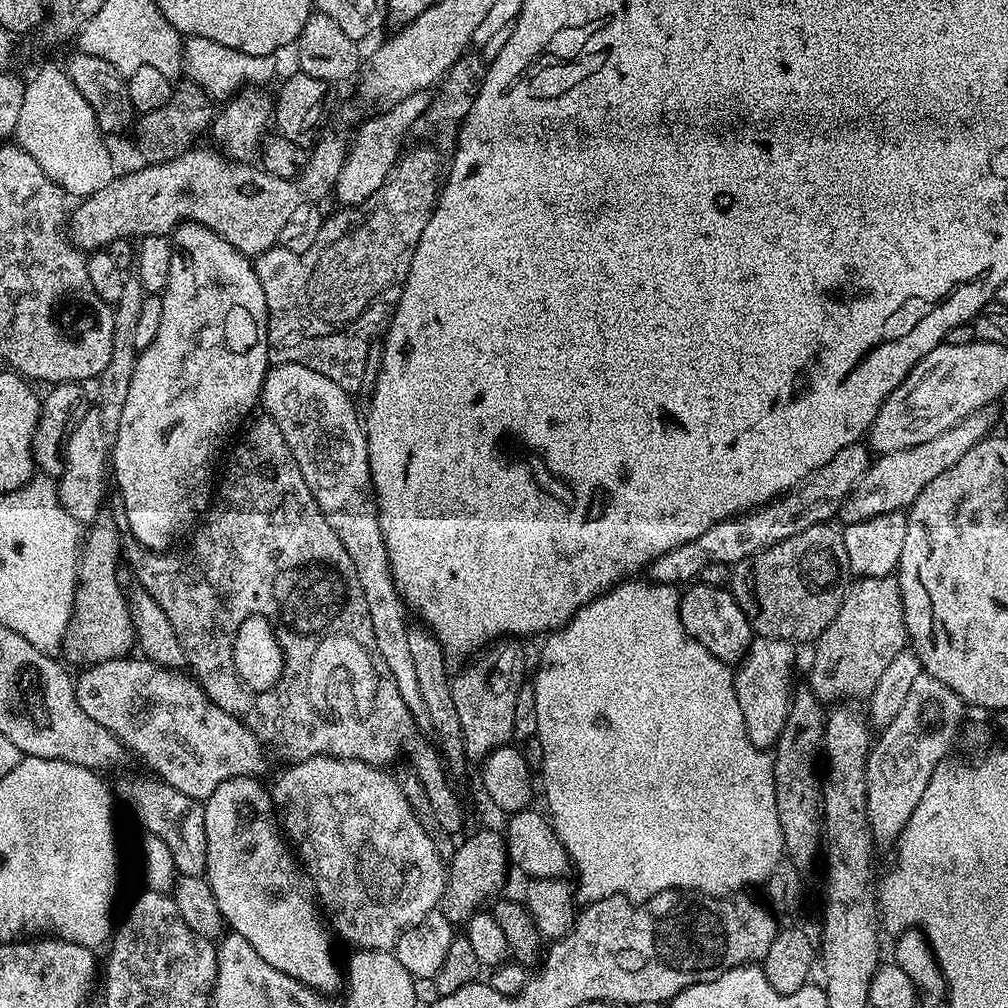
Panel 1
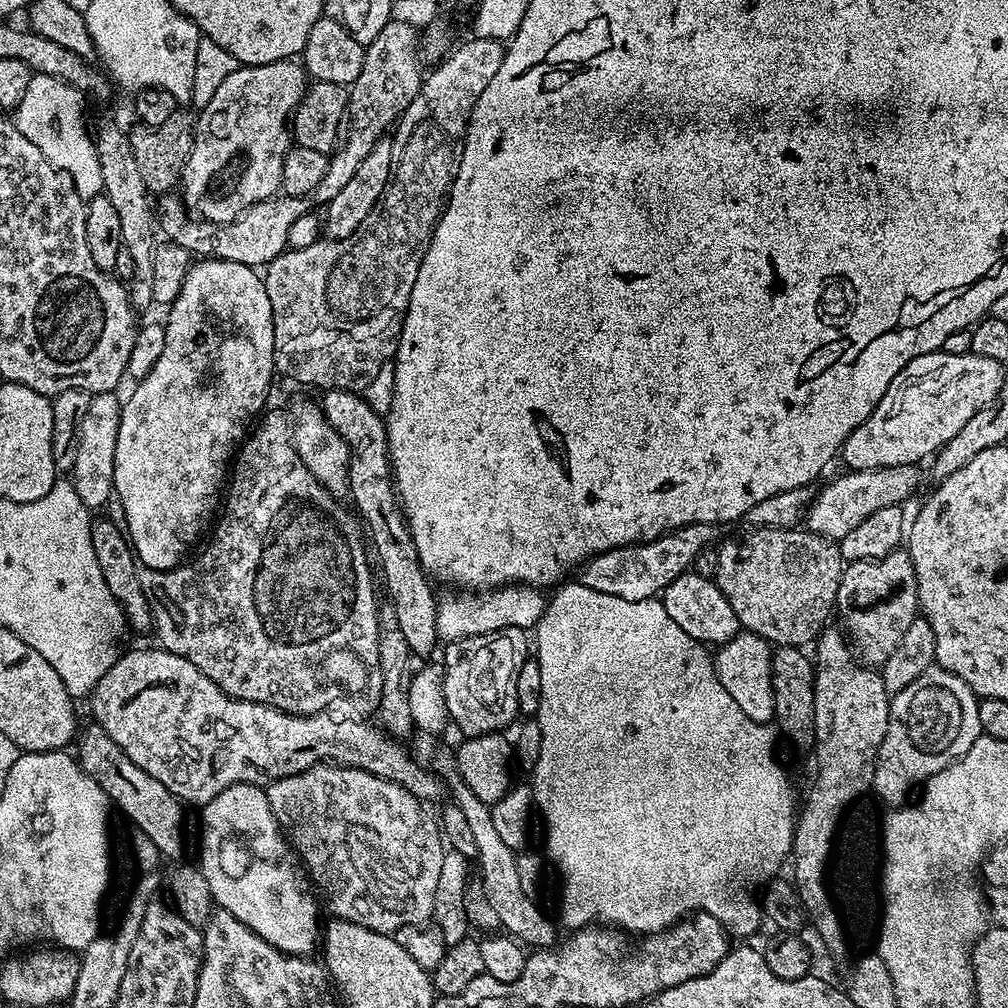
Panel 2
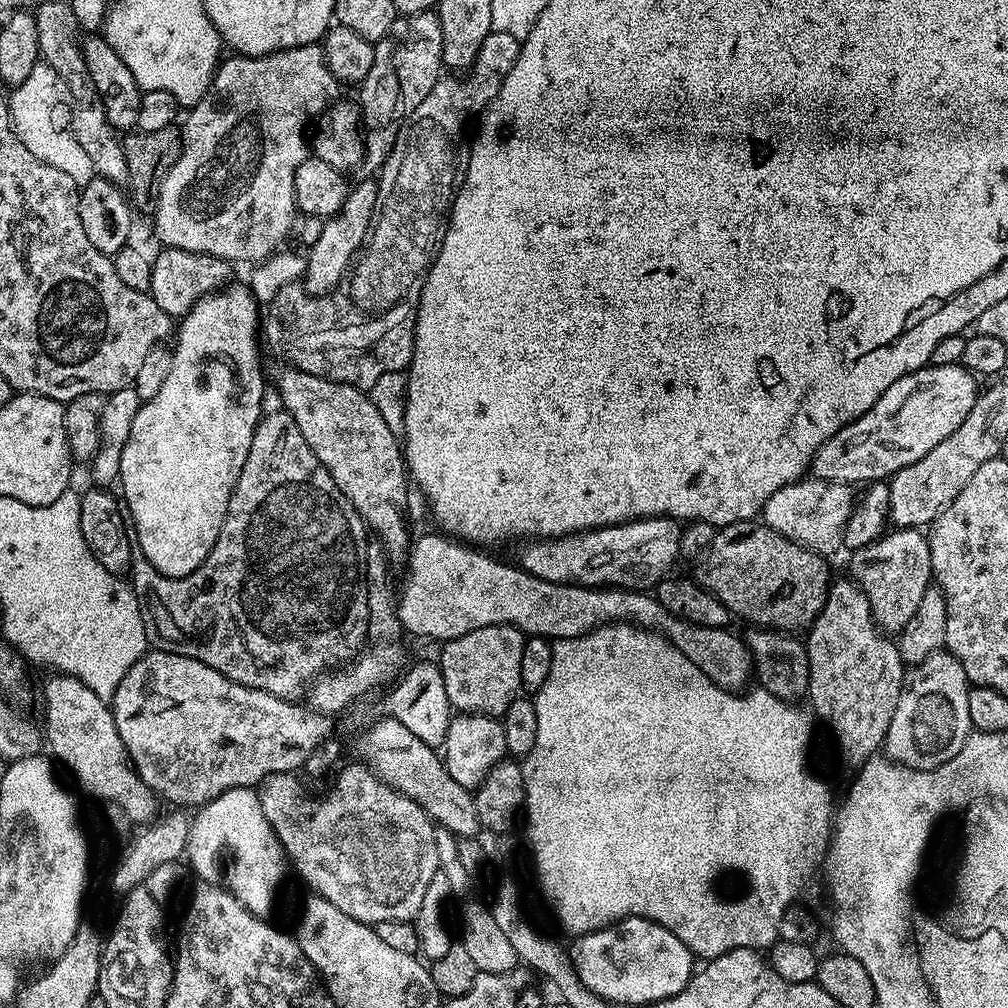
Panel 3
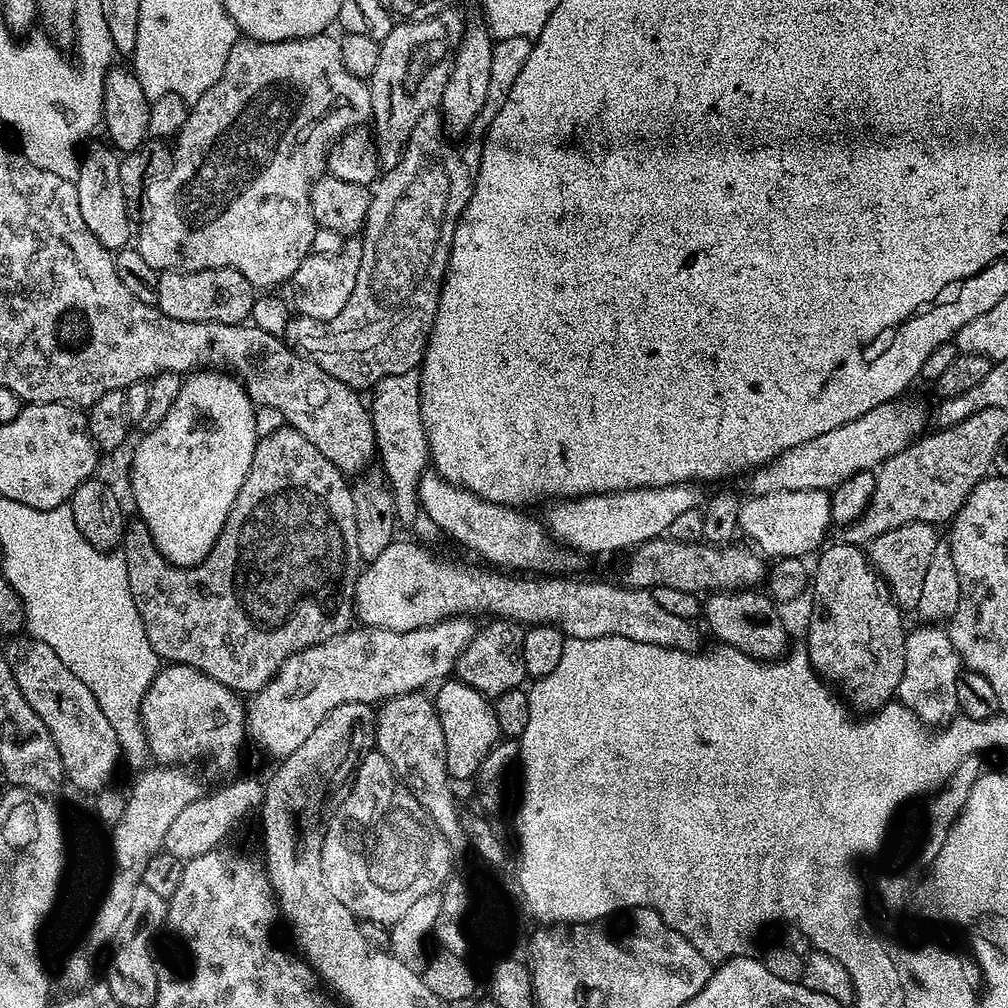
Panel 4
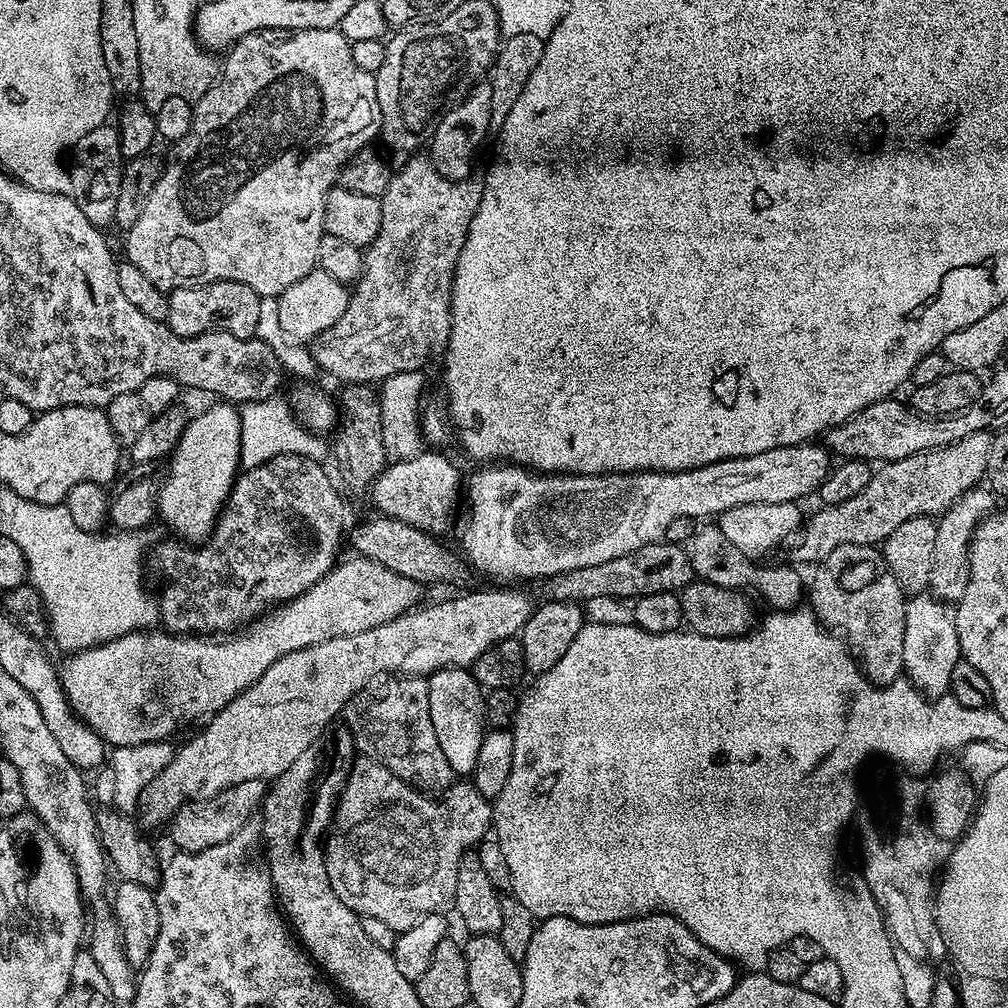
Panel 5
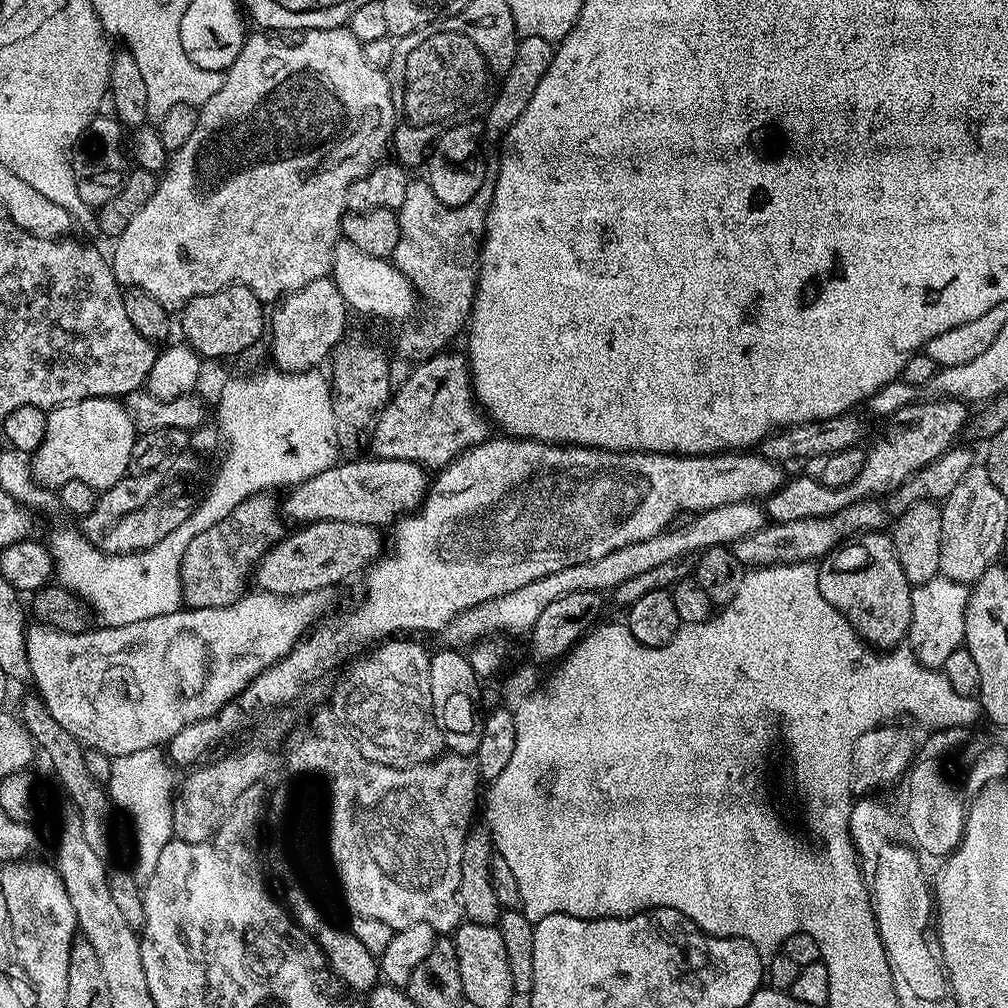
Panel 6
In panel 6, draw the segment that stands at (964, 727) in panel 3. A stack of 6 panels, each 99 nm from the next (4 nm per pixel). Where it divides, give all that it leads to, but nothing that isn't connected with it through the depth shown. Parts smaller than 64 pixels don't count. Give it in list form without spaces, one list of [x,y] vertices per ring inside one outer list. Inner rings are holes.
[[[942,575],[928,583],[913,587],[911,592],[912,613],[906,644],[922,666],[937,670],[943,669],[946,658],[950,658],[950,654],[954,654],[954,650],[958,650],[963,645],[969,595],[969,585],[954,582]]]

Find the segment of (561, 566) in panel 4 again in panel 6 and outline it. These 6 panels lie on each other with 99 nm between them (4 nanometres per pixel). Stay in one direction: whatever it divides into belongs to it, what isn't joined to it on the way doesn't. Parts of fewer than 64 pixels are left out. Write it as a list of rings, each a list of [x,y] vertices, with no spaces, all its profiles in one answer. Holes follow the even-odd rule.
[[[360,458],[349,459],[352,460],[349,464],[337,462],[332,468],[293,487],[287,493],[289,496],[282,500],[283,515],[289,521],[300,520],[296,522],[337,520],[385,526],[420,507],[430,483],[424,465],[405,460],[356,459]]]

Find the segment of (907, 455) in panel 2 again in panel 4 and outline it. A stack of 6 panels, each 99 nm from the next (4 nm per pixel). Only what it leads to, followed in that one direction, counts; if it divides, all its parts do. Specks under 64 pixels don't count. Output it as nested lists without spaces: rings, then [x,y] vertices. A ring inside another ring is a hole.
[[[897,398],[862,414],[862,418],[848,420],[842,426],[830,430],[830,434],[818,434],[810,442],[794,446],[776,456],[769,464],[762,464],[751,473],[751,495],[778,494],[782,490],[822,490],[837,488],[850,474],[879,469],[894,454],[907,448],[925,431],[926,412],[916,400]]]

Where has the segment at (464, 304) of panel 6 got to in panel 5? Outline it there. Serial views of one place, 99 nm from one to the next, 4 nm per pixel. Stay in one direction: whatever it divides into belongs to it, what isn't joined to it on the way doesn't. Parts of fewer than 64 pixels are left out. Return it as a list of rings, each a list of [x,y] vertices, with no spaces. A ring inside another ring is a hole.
[[[413,155],[393,175],[390,186],[386,186],[384,195],[379,197],[382,206],[382,226],[378,238],[368,245],[363,253],[364,270],[359,280],[355,283],[346,310],[330,330],[328,336],[317,336],[311,341],[310,349],[316,360],[316,367],[329,372],[332,376],[344,380],[345,385],[367,384],[375,385],[396,374],[400,368],[410,371],[421,370],[432,355],[443,353],[448,346],[450,326],[452,325],[452,283],[454,270],[458,262],[458,254],[462,254],[462,246],[466,242],[466,234],[470,230],[470,222],[478,210],[478,202],[482,202],[484,177],[473,174],[465,180],[447,180],[440,173],[435,163],[427,155]],[[398,320],[402,320],[402,334],[410,334],[410,344],[402,350],[394,352],[394,348],[386,348],[392,344],[382,344],[388,338],[388,330],[398,328]]]

